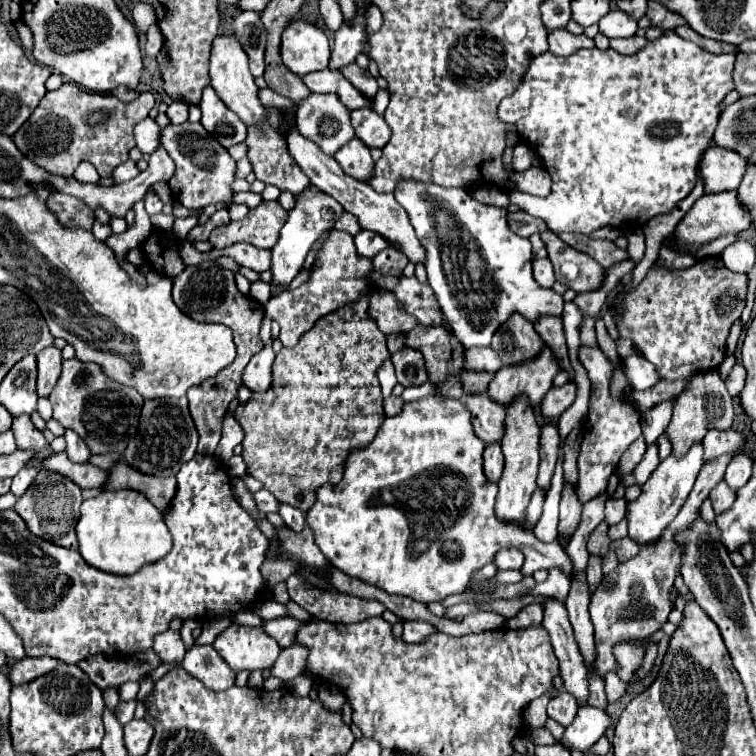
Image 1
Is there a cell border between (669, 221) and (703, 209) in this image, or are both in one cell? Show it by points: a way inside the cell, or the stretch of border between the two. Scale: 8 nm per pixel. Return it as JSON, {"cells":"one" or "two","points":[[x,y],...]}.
{"cells":"two","points":[[671,237],[680,220],[683,220],[683,217],[695,204],[695,201],[703,197],[704,194]]}

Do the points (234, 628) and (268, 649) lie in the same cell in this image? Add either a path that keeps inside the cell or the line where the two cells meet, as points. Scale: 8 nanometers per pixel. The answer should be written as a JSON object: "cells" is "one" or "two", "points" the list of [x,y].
{"cells":"one","points":[[236,645],[265,652]]}

